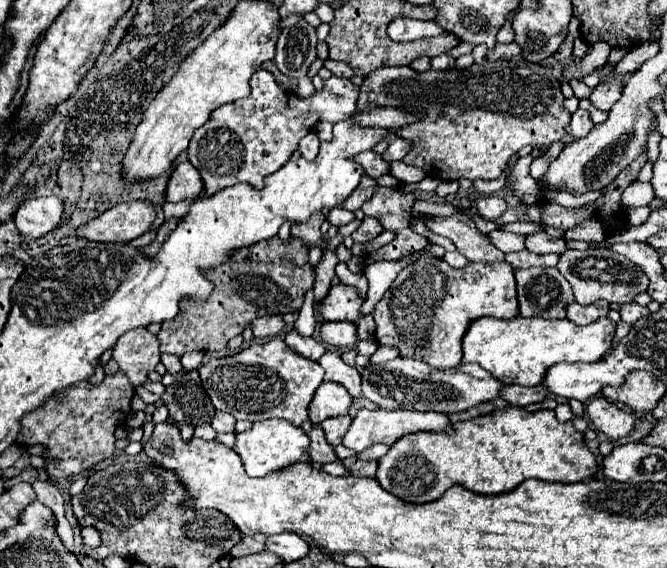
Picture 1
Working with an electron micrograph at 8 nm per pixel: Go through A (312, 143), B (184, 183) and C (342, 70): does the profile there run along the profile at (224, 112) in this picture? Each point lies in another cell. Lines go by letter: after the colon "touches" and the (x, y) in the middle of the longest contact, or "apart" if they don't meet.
A: touches (302, 137)
B: touches (198, 174)
C: touches (342, 76)

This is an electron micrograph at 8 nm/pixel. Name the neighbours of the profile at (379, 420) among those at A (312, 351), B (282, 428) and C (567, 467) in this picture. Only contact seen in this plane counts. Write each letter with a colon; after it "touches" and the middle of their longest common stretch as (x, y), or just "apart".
A: apart
B: apart
C: touches (421, 430)

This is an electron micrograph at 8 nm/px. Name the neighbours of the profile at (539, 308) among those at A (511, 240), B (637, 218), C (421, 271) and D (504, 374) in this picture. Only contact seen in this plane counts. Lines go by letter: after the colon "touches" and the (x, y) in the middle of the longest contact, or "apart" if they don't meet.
A: apart
B: apart
C: touches (516, 292)
D: touches (541, 316)

